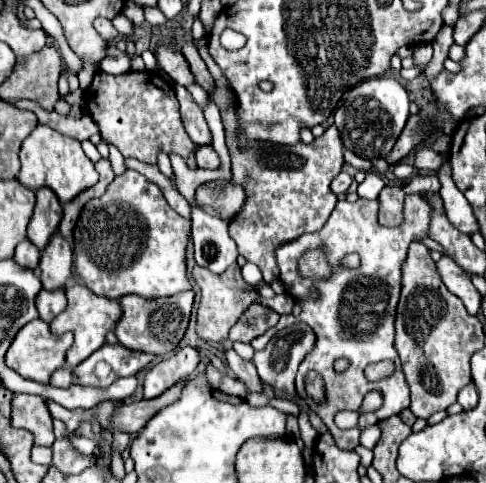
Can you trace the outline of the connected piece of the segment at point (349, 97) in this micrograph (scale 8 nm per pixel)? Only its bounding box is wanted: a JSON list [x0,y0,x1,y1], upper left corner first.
[334,77,410,159]

